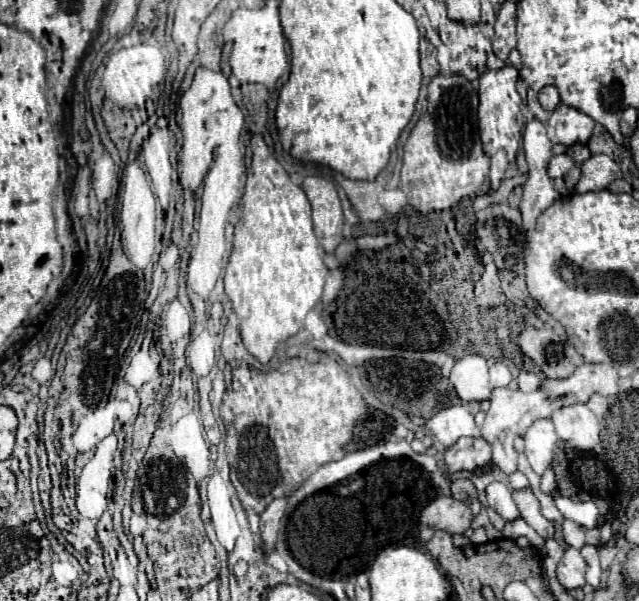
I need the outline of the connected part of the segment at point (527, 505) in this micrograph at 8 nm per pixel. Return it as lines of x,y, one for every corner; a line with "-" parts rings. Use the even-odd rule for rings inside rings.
519,490
519,492
513,492
513,500
517,502
519,510
521,510
521,516
523,520
543,538
553,538
553,524
541,514
539,510
539,500
535,498
533,490

